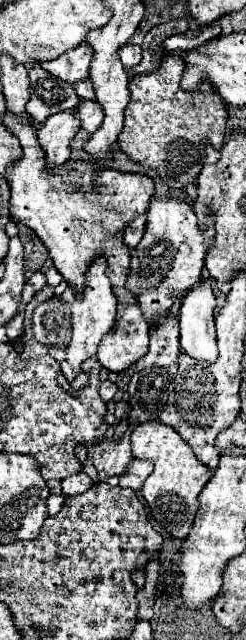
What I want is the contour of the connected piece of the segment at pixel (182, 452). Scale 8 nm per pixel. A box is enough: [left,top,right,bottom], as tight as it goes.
[131,422,211,538]

